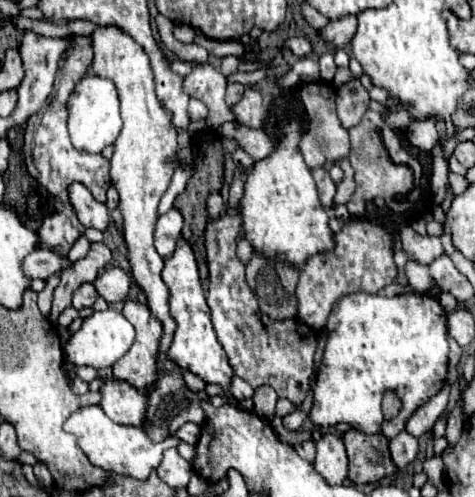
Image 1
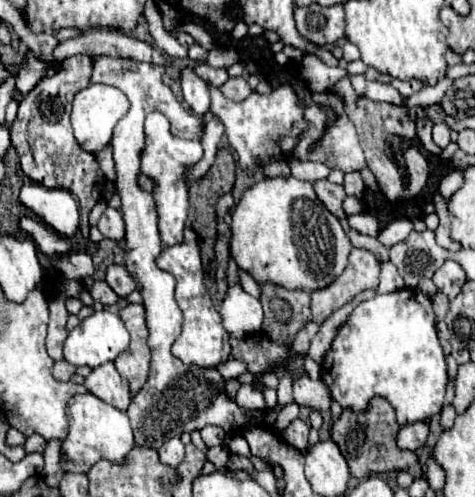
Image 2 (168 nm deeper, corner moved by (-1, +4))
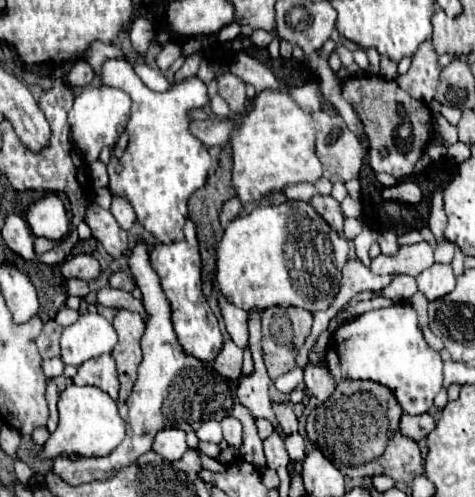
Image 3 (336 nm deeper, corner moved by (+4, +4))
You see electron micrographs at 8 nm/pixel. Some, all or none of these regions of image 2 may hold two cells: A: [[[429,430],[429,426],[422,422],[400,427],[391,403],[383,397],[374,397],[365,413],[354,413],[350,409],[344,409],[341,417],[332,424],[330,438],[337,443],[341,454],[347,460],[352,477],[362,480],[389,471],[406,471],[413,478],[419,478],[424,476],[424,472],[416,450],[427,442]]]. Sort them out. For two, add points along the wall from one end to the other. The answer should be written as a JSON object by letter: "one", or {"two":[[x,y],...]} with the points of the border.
{"A":{"two":[[400,427],[395,438],[396,444],[402,449],[415,452]]}}

